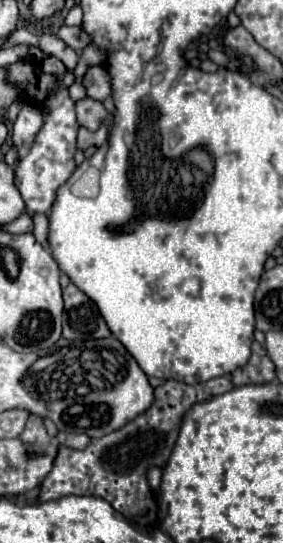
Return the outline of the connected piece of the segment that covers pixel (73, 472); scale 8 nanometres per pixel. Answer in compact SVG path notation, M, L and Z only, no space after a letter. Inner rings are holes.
M214 377L204 383L186 385L176 379L168 379L164 385L156 387L156 401L148 411L138 415L134 421L126 423L122 429L108 433L100 439L92 439L86 449L70 449L60 445L58 457L54 459L52 471L46 475L40 487L38 501L52 501L66 495L92 495L110 501L118 513L140 527L156 525L158 505L154 495L150 495L148 487L148 469L150 467L166 467L170 453L178 439L178 429L182 425L184 413L202 401L210 401L210 397L222 395L234 389L230 377Z

